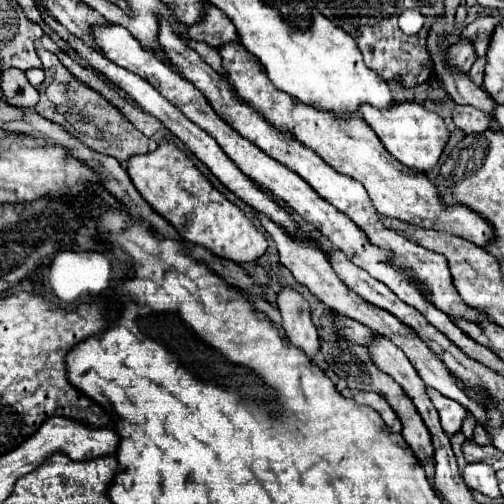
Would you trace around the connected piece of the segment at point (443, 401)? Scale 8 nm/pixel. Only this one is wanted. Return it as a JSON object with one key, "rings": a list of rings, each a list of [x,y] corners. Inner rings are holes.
{"rings":[[[426,387],[426,395],[430,397],[430,401],[434,403],[438,415],[440,415],[440,423],[442,423],[442,429],[448,433],[448,435],[456,435],[460,429],[462,429],[462,421],[470,415],[468,409],[464,409],[458,401],[454,399],[448,399],[444,397],[442,393],[434,391],[432,387]]]}

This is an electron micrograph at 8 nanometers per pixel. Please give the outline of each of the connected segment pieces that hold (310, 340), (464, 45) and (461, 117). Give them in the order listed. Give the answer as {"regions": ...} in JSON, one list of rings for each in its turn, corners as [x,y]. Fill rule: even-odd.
{"regions":[[[[284,289],[278,293],[278,309],[288,341],[314,359],[314,355],[320,351],[320,339],[318,329],[310,319],[310,307],[306,299],[294,289]]],[[[458,39],[454,45],[450,45],[450,63],[454,63],[454,67],[460,67],[464,73],[470,71],[472,63],[476,61],[476,49],[474,43],[470,43],[470,39]]],[[[458,105],[454,109],[454,123],[458,129],[462,129],[464,133],[482,133],[490,127],[492,123],[492,115],[480,111],[480,109],[474,109],[470,105]]]]}

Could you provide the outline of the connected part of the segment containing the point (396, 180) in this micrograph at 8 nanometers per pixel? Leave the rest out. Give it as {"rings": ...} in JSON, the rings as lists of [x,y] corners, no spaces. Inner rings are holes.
{"rings":[[[228,43],[228,45],[222,45],[218,51],[222,55],[224,73],[228,75],[236,93],[250,107],[254,107],[270,125],[274,125],[276,129],[280,129],[284,133],[290,133],[302,145],[310,147],[332,169],[360,181],[364,185],[364,189],[368,191],[374,207],[382,215],[388,215],[388,217],[394,217],[394,219],[400,219],[404,223],[418,225],[424,229],[448,231],[448,233],[464,237],[480,247],[488,247],[496,239],[492,225],[486,223],[486,219],[482,219],[470,207],[466,207],[466,205],[446,207],[442,203],[442,197],[438,195],[438,189],[434,187],[434,183],[424,173],[410,171],[400,161],[396,161],[386,151],[386,147],[382,145],[382,141],[378,139],[378,135],[372,131],[372,127],[366,121],[362,121],[356,115],[334,117],[330,113],[318,111],[310,105],[304,105],[302,101],[290,97],[288,93],[282,93],[280,89],[276,89],[272,85],[272,81],[266,75],[266,69],[256,59],[256,55],[246,51],[246,47],[242,43]]]}

